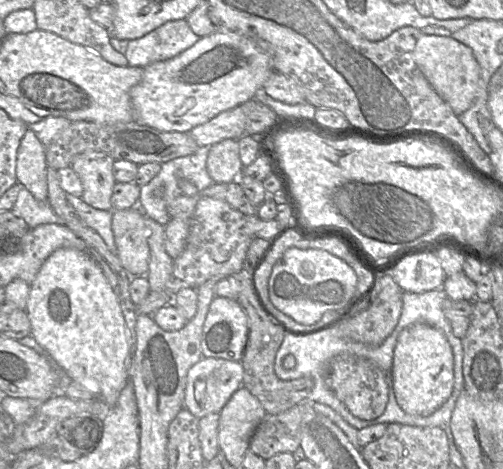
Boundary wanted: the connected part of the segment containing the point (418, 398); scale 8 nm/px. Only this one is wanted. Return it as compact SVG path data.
M414 323L404 328L394 348L391 370L398 405L410 415L428 416L435 412L452 393L453 367L452 348L441 330L427 323Z

